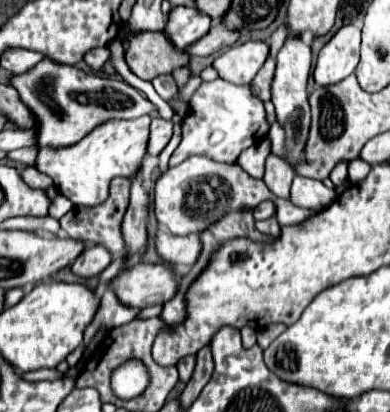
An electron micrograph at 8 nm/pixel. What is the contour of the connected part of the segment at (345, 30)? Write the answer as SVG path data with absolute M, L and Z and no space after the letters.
M343 26L319 52L313 78L317 86L331 86L351 76L360 60L361 30Z

